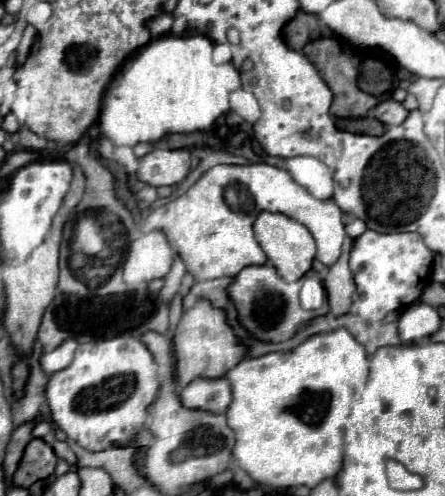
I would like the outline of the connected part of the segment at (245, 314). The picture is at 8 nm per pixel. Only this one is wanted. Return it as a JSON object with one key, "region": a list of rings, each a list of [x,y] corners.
{"region":[[[251,266],[243,268],[237,276],[233,276],[231,284],[227,286],[227,296],[235,304],[237,320],[247,330],[247,334],[261,342],[285,342],[293,338],[301,324],[311,322],[317,316],[327,314],[327,306],[321,310],[303,310],[299,304],[299,282],[285,282],[273,266]]]}

